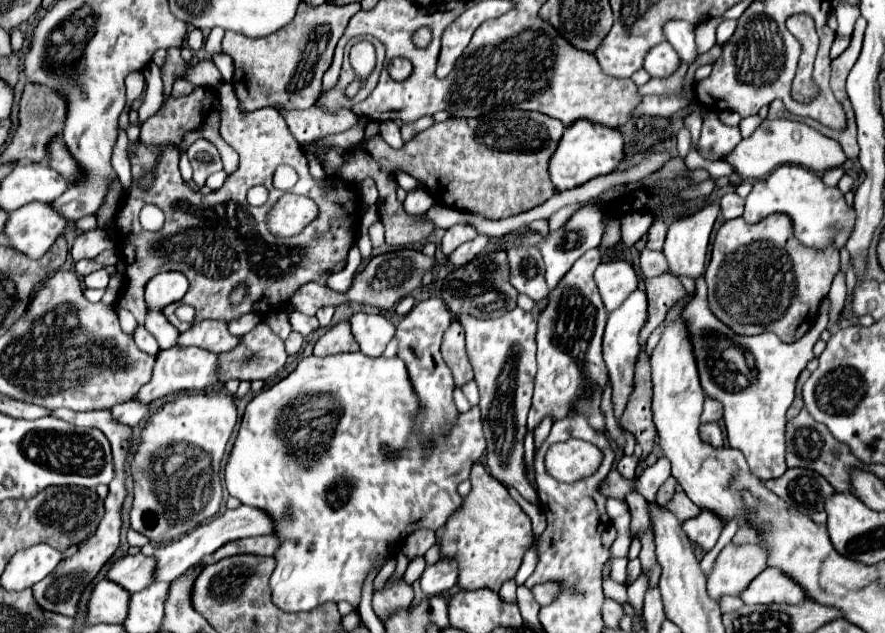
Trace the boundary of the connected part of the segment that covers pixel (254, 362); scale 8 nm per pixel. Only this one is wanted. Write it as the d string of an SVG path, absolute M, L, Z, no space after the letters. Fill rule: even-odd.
M259 323L233 351L223 355L223 377L221 383L229 379L255 381L273 377L287 361L287 353L283 341L265 325Z

